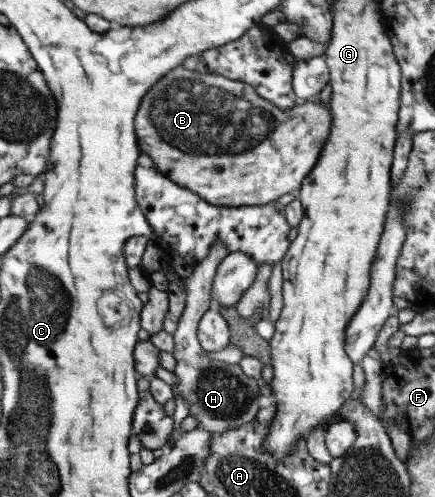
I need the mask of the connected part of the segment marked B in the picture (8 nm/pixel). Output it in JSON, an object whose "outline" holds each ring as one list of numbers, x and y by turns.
{"outline":[[180,66,172,70,162,81,159,81,148,92,146,98,142,102,139,114,135,119,135,128,139,138,139,147,148,151,156,170,160,171,163,175,171,178,180,187,186,188,198,194,202,199,210,202,210,204,218,205,219,207,239,207,239,206,262,206,263,204,270,203,276,200,282,194,300,190,304,178,308,172,312,170,315,161,320,156,322,146,328,138,330,132,331,112,329,111,328,104,320,103,317,101,303,101,291,108,291,110,284,110,276,107,275,103,260,98,255,93,254,88,247,83,236,81,235,79,228,79,224,76,218,75,216,72,202,73,191,72,186,68]]}

